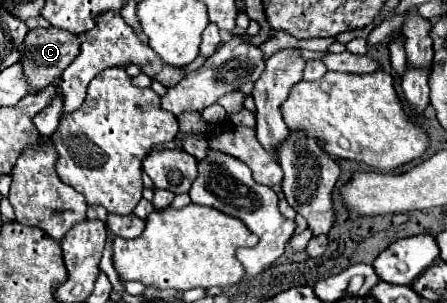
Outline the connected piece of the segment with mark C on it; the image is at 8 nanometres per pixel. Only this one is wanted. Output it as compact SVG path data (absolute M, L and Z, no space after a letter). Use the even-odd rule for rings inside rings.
M59 28L29 30L29 44L21 46L21 62L33 88L45 88L61 78L63 70L79 56L79 36Z

